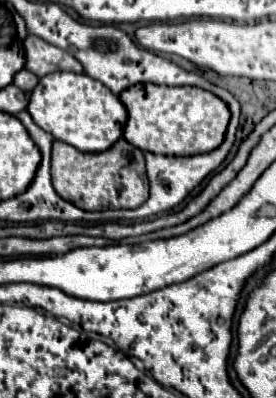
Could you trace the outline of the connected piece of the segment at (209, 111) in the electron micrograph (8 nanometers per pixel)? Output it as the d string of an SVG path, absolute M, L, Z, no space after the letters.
M135 84L121 92L119 98L129 112L123 136L133 146L153 154L191 156L211 152L221 146L231 118L227 104L203 88Z

